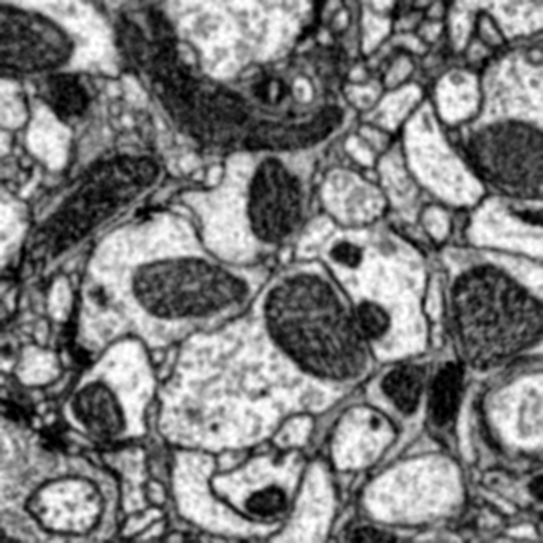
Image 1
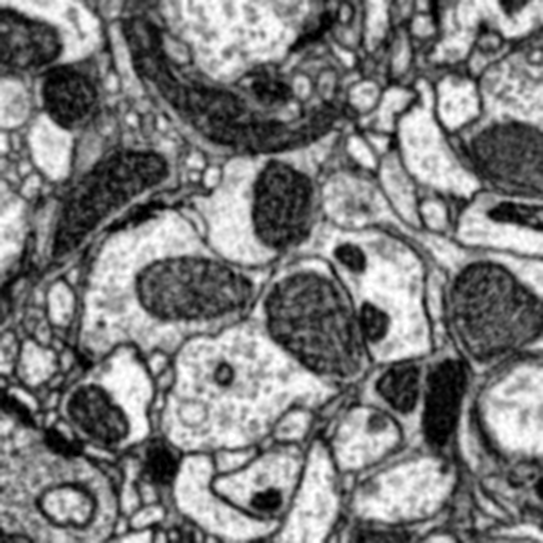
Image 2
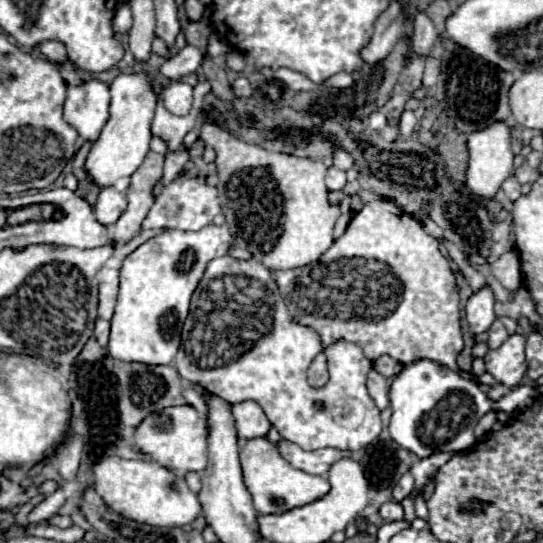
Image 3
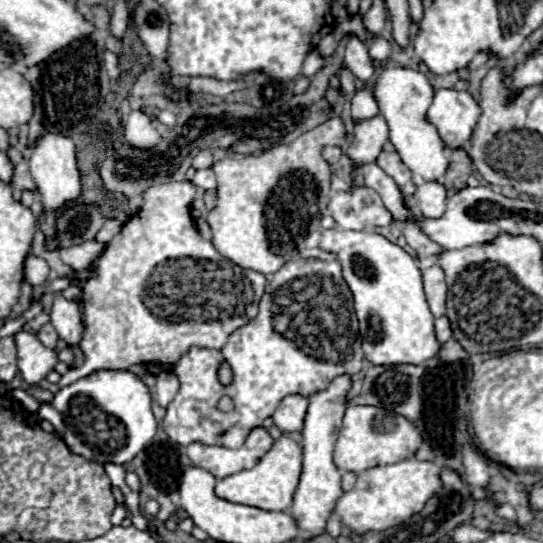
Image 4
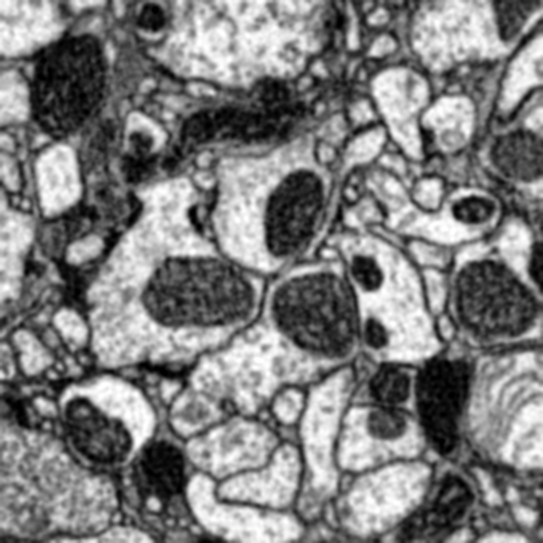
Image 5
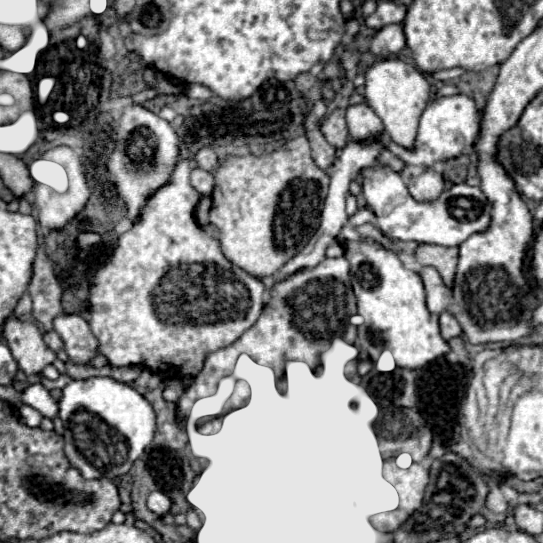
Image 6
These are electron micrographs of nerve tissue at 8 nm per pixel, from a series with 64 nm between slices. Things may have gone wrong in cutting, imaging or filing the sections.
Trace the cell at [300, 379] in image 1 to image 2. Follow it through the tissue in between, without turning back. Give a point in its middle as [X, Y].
[300, 347]

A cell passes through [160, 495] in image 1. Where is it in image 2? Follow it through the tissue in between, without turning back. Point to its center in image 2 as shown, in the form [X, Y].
[149, 493]

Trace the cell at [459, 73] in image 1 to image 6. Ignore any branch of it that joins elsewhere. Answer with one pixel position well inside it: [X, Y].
[449, 126]

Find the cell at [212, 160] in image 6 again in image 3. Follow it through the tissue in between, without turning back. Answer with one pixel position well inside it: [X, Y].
[341, 159]

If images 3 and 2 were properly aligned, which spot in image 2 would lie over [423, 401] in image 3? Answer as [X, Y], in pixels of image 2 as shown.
[119, 401]

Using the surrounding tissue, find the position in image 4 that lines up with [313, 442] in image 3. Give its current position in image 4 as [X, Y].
[229, 442]

